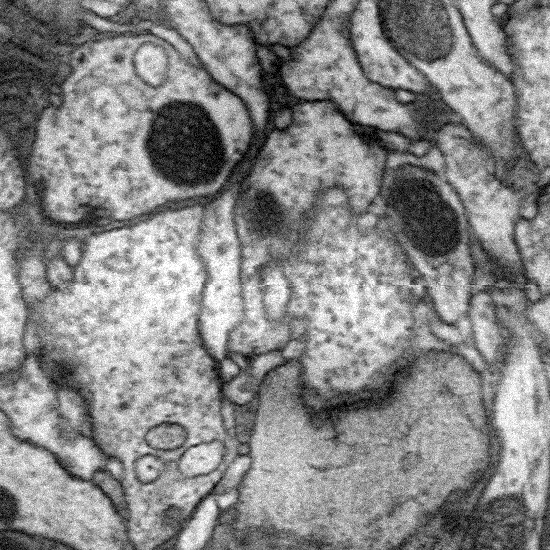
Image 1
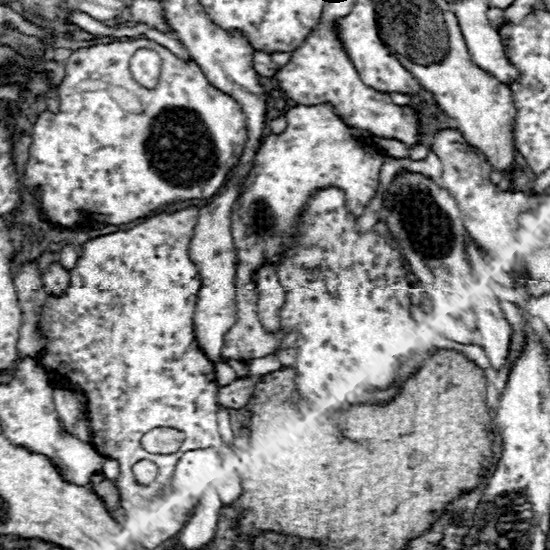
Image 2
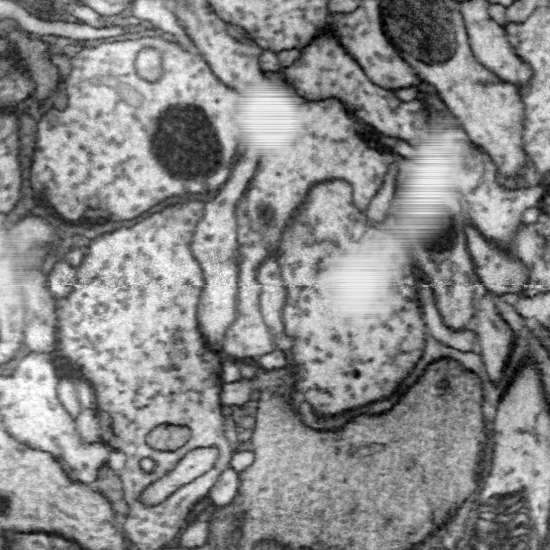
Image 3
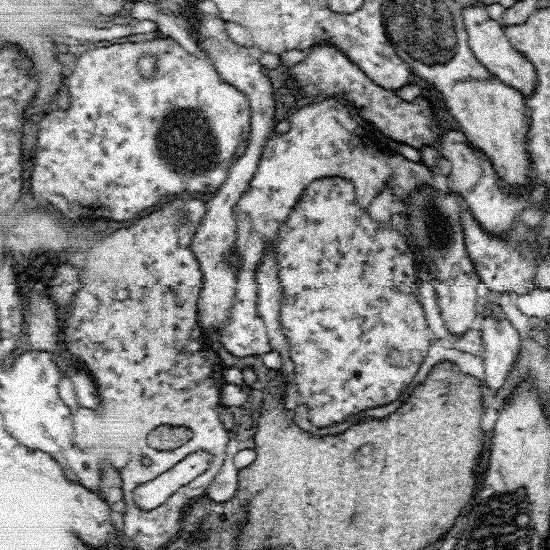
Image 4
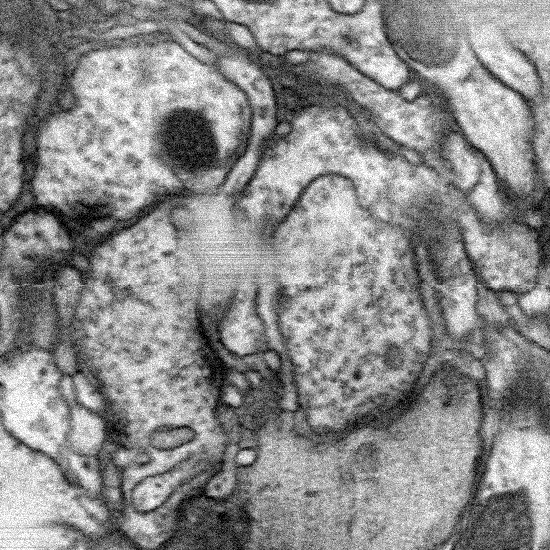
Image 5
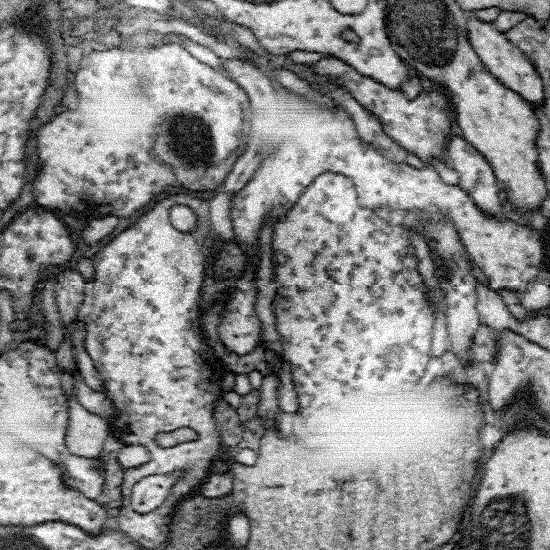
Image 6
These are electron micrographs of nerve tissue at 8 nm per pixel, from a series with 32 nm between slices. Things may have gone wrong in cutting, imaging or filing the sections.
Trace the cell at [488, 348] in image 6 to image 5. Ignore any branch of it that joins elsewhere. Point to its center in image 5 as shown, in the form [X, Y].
[475, 346]

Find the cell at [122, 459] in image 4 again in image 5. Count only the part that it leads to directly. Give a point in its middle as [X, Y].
[123, 457]

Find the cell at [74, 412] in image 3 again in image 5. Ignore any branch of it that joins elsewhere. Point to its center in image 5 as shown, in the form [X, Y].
[67, 391]

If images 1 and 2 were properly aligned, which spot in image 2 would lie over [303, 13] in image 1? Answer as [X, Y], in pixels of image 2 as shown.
[299, 17]

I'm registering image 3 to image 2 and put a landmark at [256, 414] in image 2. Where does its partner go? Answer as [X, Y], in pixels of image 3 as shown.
[260, 410]

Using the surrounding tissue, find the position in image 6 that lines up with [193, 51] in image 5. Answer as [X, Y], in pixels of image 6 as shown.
[193, 51]

